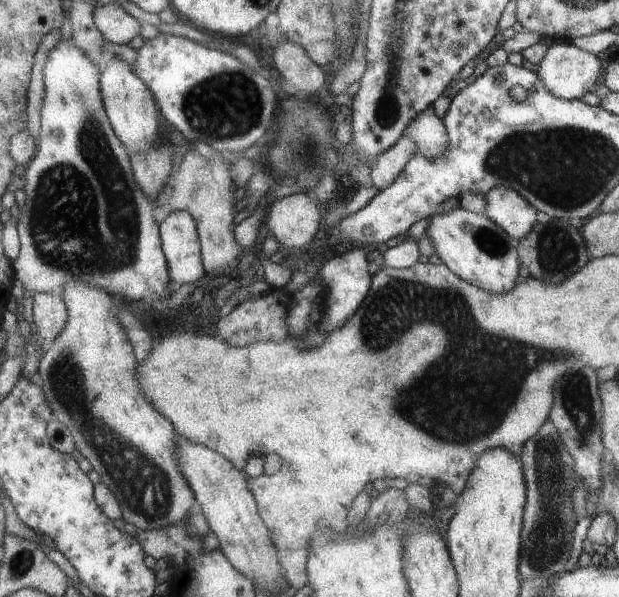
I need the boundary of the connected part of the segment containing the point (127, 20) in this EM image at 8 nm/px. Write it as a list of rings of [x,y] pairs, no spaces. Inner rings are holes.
[[[96,3],[94,18],[106,41],[118,45],[129,45],[143,30],[143,24],[118,3]]]

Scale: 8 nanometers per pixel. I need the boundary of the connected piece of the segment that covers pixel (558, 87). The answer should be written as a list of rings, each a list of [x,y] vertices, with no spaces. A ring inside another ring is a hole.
[[[568,41],[551,43],[546,58],[537,66],[537,72],[546,83],[549,91],[552,91],[558,98],[566,100],[580,100],[595,88],[601,74],[601,59],[595,52],[581,50]]]

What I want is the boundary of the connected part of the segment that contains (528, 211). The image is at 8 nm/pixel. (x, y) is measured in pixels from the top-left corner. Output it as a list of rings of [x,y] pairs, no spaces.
[[[498,187],[486,196],[487,215],[517,242],[523,241],[538,224],[539,212],[517,192]]]

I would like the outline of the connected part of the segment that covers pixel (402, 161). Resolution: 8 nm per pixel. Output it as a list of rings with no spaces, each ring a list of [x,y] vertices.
[[[404,134],[390,150],[377,159],[377,168],[373,170],[375,188],[383,191],[392,186],[418,151],[416,143]]]

